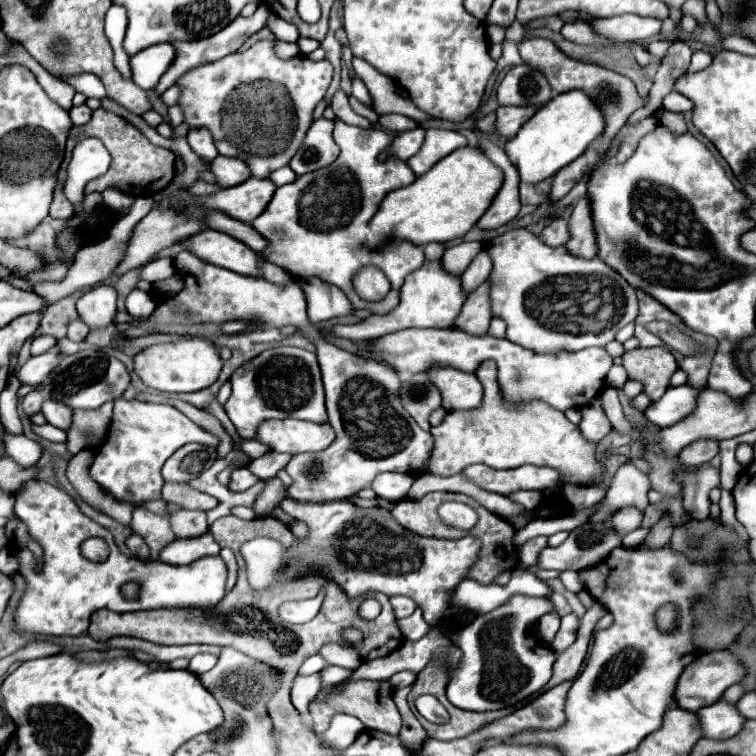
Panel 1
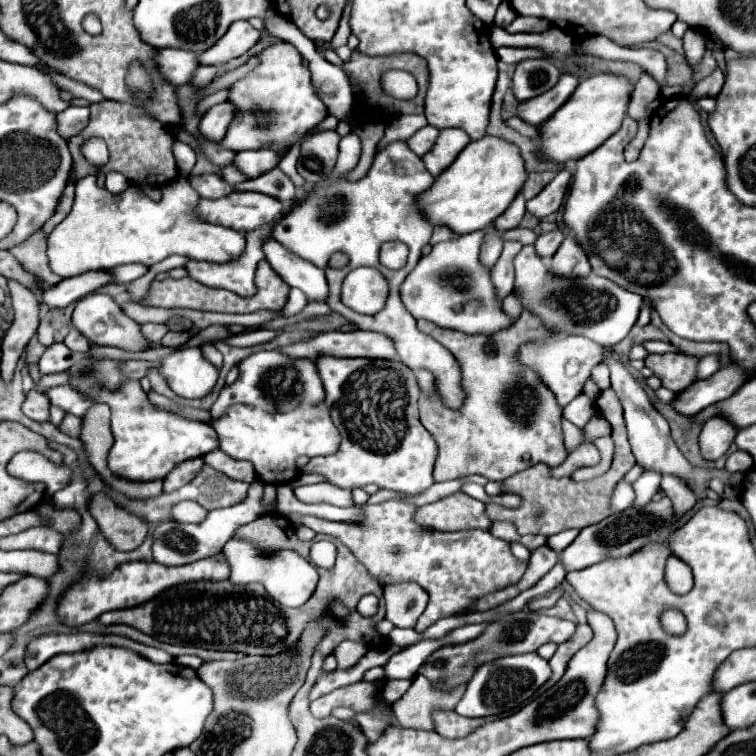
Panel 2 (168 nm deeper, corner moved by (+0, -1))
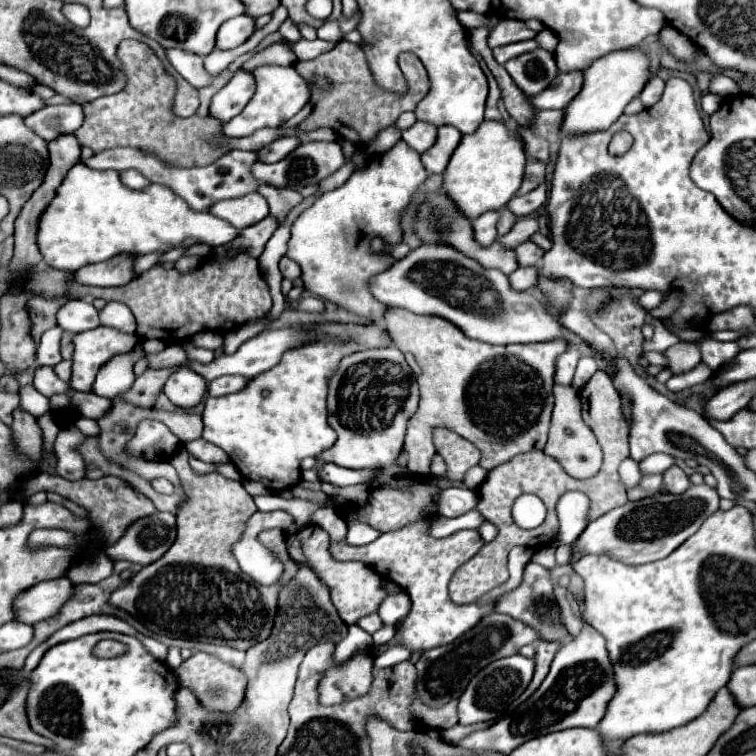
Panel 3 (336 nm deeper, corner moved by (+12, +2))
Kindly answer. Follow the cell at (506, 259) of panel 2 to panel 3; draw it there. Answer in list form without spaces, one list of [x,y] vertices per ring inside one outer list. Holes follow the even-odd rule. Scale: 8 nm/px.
[[[522,218],[522,220],[518,220],[518,222],[514,224],[514,228],[512,228],[506,236],[502,236],[502,238],[498,238],[498,240],[500,240],[506,248],[516,248],[518,244],[530,240],[530,236],[536,234],[536,232],[538,232],[538,220],[536,220],[536,218]]]

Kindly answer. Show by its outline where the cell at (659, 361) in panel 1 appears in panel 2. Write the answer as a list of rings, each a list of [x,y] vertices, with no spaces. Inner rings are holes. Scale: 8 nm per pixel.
[[[664,353],[664,355],[648,355],[644,359],[646,367],[662,381],[662,387],[680,393],[690,383],[696,381],[696,357],[682,353]]]

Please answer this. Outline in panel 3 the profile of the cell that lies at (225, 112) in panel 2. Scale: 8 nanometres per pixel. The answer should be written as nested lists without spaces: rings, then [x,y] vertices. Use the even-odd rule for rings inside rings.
[[[240,70],[214,98],[210,104],[210,116],[216,116],[216,120],[228,122],[230,118],[238,116],[240,110],[252,100],[256,92],[256,80],[252,72]]]

